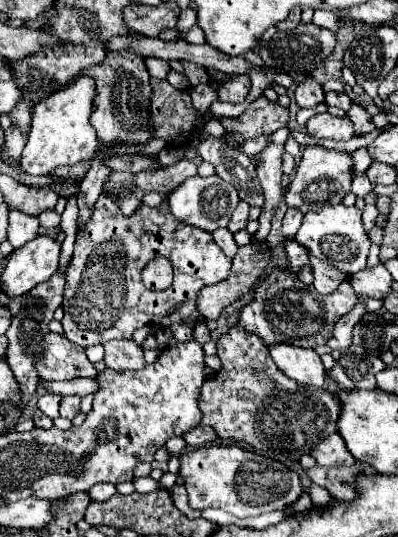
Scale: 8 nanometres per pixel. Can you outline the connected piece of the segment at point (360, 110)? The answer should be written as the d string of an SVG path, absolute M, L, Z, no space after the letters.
M354 103L348 109L348 119L354 123L356 133L370 133L370 131L376 129L374 123L372 123L372 117L368 115L368 111L362 105L358 105L358 103Z

